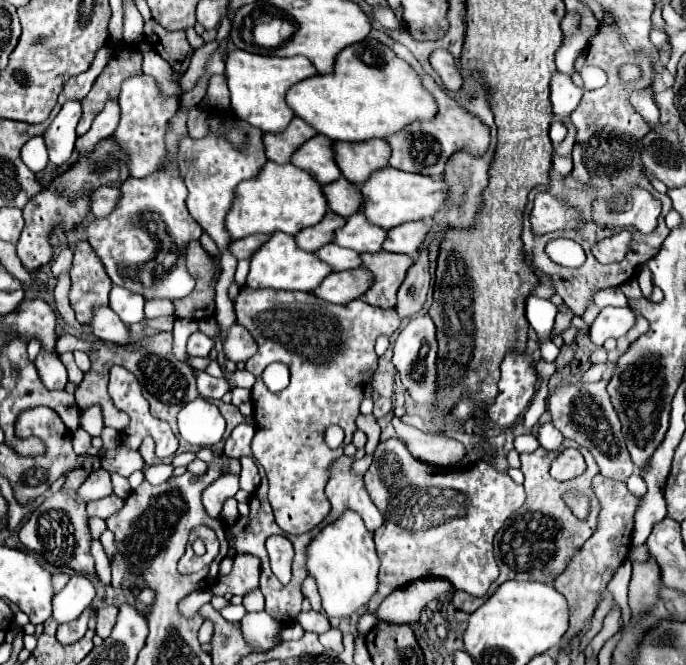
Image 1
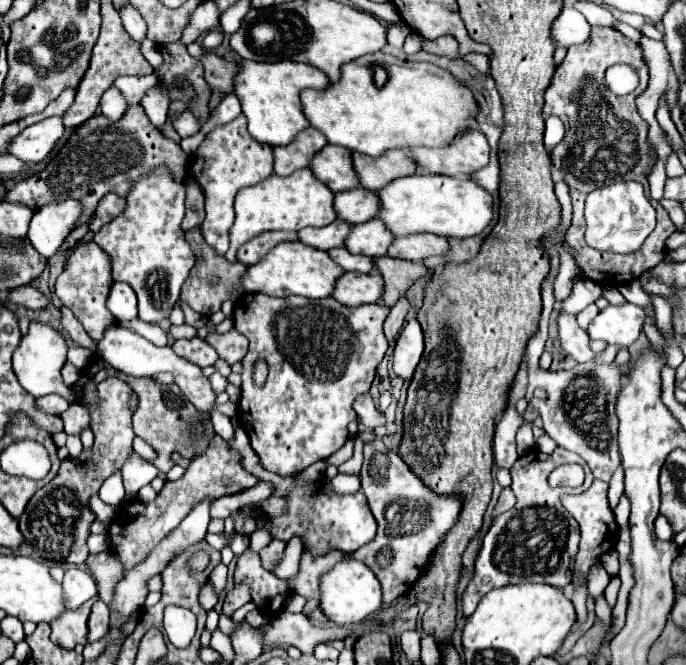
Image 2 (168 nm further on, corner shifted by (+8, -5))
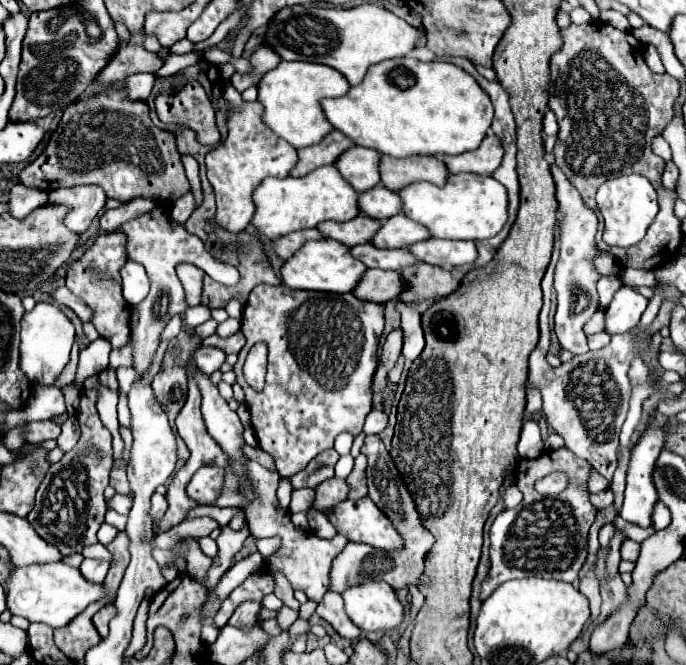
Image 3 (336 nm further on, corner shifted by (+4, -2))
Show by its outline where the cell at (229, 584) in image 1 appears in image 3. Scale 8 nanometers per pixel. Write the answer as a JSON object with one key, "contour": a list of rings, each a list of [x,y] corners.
{"contour":[[[244,601],[244,605],[236,607],[236,613],[232,613],[232,617],[228,619],[228,625],[234,627],[246,627],[256,623],[256,613],[260,611],[260,603],[258,601]]]}

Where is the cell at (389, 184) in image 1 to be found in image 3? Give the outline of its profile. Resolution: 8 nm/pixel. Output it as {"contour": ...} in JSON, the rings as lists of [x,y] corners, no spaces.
{"contour":[[[458,173],[448,175],[442,187],[432,185],[428,181],[406,185],[398,191],[402,199],[402,213],[424,225],[430,231],[430,237],[440,239],[488,239],[496,235],[508,219],[508,197],[506,187],[498,183],[494,177],[474,175],[474,173]]]}

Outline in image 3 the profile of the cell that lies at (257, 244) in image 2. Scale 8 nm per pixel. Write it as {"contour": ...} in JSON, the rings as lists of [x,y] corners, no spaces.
{"contour":[[[302,229],[302,231],[294,231],[294,233],[288,233],[284,237],[276,237],[272,241],[274,245],[274,253],[280,257],[280,259],[288,259],[296,249],[300,249],[306,241],[310,239],[322,239],[320,231],[318,229]]]}

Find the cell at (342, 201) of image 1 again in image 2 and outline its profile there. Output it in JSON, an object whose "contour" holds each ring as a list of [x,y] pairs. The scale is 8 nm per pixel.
{"contour":[[[356,188],[338,192],[334,198],[334,208],[338,212],[338,218],[348,224],[362,224],[378,216],[380,212],[380,198],[378,192]]]}

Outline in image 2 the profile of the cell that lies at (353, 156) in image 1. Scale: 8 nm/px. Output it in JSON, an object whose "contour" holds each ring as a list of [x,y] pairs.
{"contour":[[[392,150],[380,158],[354,152],[354,168],[362,186],[374,192],[382,190],[390,180],[422,172],[420,166],[406,154],[406,150]]]}

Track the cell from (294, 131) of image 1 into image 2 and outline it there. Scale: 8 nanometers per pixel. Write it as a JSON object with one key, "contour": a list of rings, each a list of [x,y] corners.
{"contour":[[[306,128],[288,146],[274,148],[274,172],[278,176],[288,176],[300,168],[308,168],[312,156],[324,148],[324,134],[316,128]]]}

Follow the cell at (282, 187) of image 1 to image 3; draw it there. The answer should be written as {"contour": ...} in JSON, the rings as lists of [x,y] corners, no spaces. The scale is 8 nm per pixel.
{"contour":[[[334,165],[320,167],[304,177],[284,177],[284,179],[264,179],[262,185],[256,187],[254,201],[254,217],[250,225],[264,237],[274,239],[288,235],[298,229],[312,229],[322,221],[348,221],[360,215],[358,211],[358,193],[336,173]]]}

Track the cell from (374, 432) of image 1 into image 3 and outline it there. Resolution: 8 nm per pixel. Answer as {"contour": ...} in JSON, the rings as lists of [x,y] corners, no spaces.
{"contour":[[[362,453],[354,459],[354,469],[346,481],[350,485],[350,499],[360,499],[366,495],[366,457]]]}

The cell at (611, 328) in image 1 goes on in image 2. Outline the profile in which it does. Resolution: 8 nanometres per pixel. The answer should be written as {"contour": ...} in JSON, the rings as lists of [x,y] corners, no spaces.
{"contour":[[[608,304],[600,314],[590,322],[588,334],[592,340],[604,340],[608,344],[630,346],[642,332],[644,310],[636,304]]]}

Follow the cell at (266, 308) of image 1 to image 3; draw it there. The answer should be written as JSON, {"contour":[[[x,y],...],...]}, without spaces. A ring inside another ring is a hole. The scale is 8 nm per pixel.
{"contour":[[[284,285],[252,289],[242,315],[246,345],[234,371],[246,393],[260,449],[272,455],[282,477],[302,471],[316,455],[334,445],[338,433],[362,433],[364,419],[372,411],[372,379],[382,331],[384,305],[360,301],[352,293],[292,291]],[[258,341],[270,347],[266,387],[260,393],[246,385],[242,373],[246,355]]]}

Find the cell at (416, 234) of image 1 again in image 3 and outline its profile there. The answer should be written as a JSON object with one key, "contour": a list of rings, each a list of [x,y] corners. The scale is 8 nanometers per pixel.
{"contour":[[[426,239],[408,247],[410,253],[416,255],[418,261],[430,265],[448,263],[452,267],[474,263],[476,245],[474,241],[448,241],[448,239]]]}

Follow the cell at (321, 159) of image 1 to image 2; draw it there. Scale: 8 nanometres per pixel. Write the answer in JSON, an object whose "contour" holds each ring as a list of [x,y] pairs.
{"contour":[[[328,144],[324,150],[320,150],[314,156],[310,170],[332,192],[344,192],[344,190],[352,190],[360,186],[360,180],[352,166],[352,152],[342,146]]]}

